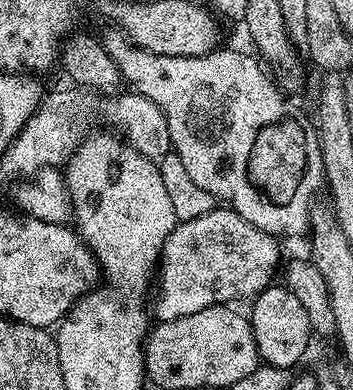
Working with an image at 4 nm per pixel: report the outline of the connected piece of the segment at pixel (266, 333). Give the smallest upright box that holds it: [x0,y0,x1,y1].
[248,286,312,370]

